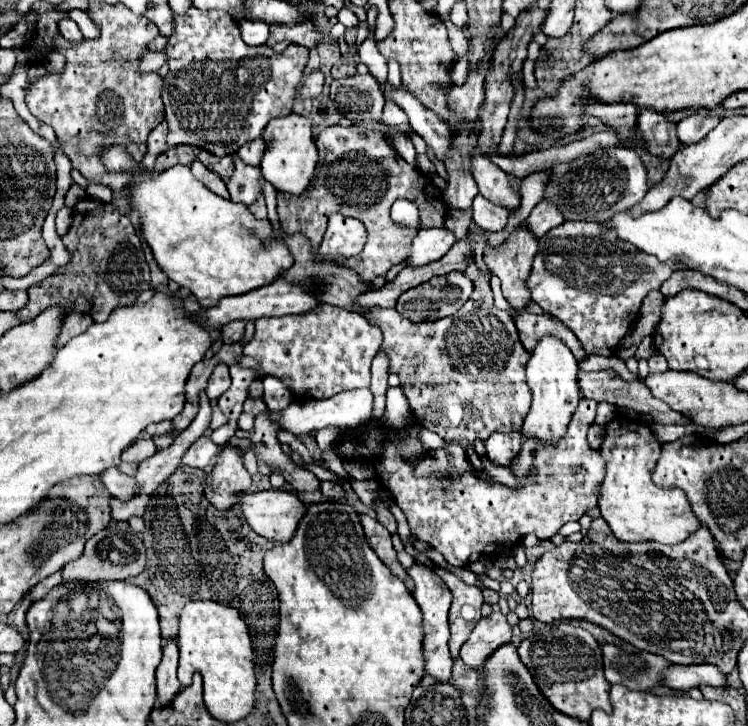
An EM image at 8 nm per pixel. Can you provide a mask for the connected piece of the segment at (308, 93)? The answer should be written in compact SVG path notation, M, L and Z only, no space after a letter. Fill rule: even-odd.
M311 72L305 82L301 84L301 90L299 90L299 98L301 100L309 100L309 98L315 98L321 94L321 88L323 88L323 74L321 72Z

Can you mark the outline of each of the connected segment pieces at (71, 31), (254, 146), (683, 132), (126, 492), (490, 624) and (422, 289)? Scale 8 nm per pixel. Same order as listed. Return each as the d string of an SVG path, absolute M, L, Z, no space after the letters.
M63 18L61 22L59 22L59 32L61 32L61 36L65 38L65 40L69 40L69 42L79 42L81 40L81 30L79 30L79 26L71 20L71 18Z
M257 138L257 140L251 140L251 142L243 144L243 148L239 148L239 158L245 164L257 166L261 162L263 152L265 152L265 140L263 138Z
M693 112L691 116L683 118L679 124L677 124L677 136L681 140L681 144L693 144L701 138L705 138L705 134L709 130L713 130L717 124L719 124L719 116L713 116L709 112Z
M109 468L109 470L105 470L99 478L101 478L103 486L109 488L111 496L115 496L115 498L129 500L133 494L137 494L137 488L135 488L133 478L121 474L117 468Z
M495 610L491 616L477 622L469 640L461 646L461 658L469 668L479 668L495 648L511 642L511 636L513 626L507 622L503 612Z
M449 272L445 276L435 276L429 282L411 288L403 292L397 300L397 312L407 316L407 306L411 302L421 302L417 306L417 316L411 316L407 320L411 322L421 322L421 320L439 320L445 316L453 316L471 296L473 284L463 272Z

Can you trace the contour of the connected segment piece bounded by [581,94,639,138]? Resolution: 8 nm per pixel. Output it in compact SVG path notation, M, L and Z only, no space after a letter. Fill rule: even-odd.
M591 94L581 96L581 106L587 114L597 116L603 124L613 126L621 138L629 138L629 130L637 124L637 112L639 108L631 102L601 102L593 98Z

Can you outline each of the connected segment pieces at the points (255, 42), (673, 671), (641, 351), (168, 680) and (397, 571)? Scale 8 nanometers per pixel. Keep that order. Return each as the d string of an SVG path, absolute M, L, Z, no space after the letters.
M239 20L239 28L241 28L241 36L247 44L251 46L259 46L265 44L269 38L269 24L265 22L249 22L249 20Z
M673 664L667 674L663 674L663 684L677 690L691 690L699 686L727 686L727 676L719 672L713 664L695 664L695 666L679 666Z
M645 336L645 338L641 340L641 344L639 344L639 348L637 348L635 356L637 356L637 358L649 358L653 352L655 352L653 338L651 338L651 336Z
M171 638L163 646L163 658L161 664L157 666L157 700L159 704L167 704L179 690L181 684L177 680L177 658L179 658L179 648L177 642Z
M361 516L361 524L363 524L363 530L365 530L365 538L369 542L369 546L375 550L375 554L379 556L379 560L399 578L403 580L403 584L413 590L413 580L407 576L407 570L399 564L397 560L397 552L391 544L391 534L371 516Z

